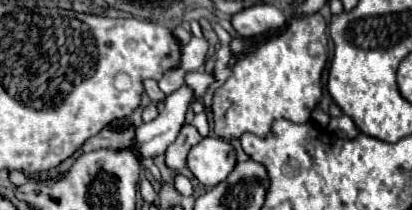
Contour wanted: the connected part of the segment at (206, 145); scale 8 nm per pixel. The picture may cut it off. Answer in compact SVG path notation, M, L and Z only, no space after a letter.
M215 136L203 138L195 148L191 148L187 166L193 176L207 188L223 182L235 168L237 154L231 142Z

